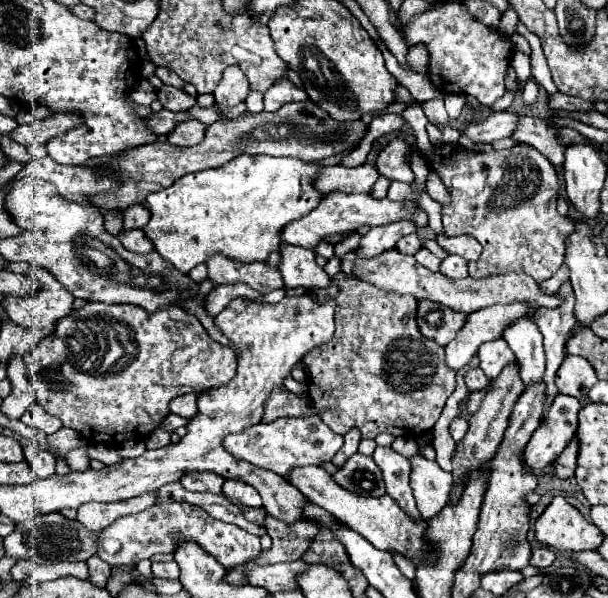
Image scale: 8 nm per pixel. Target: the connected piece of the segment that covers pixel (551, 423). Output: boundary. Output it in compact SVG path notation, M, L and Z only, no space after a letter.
M557 395L547 419L533 433L531 441L525 445L523 459L531 471L541 471L553 463L563 449L569 445L577 431L577 413L581 405L579 399L569 395Z

